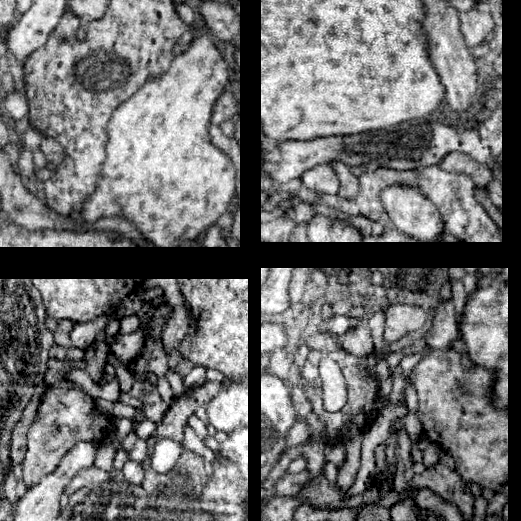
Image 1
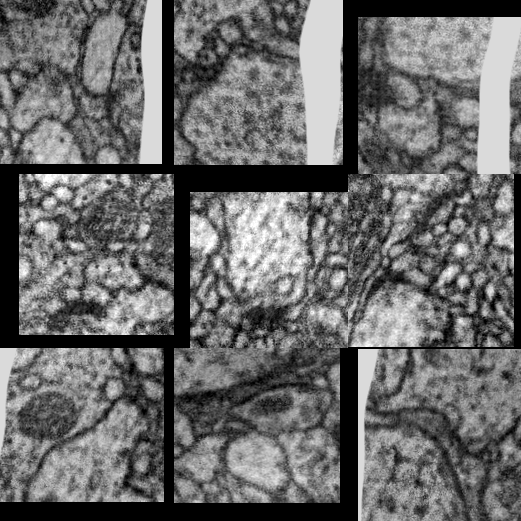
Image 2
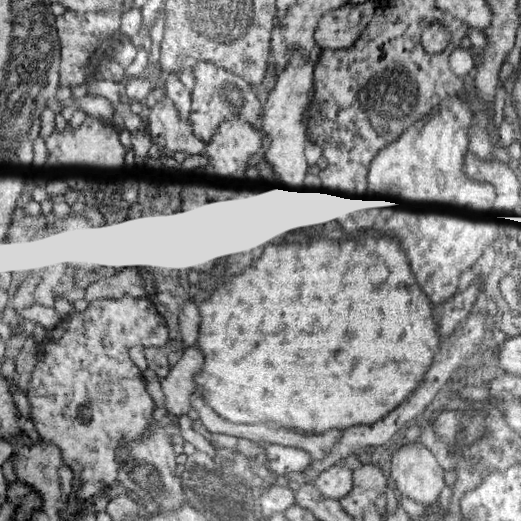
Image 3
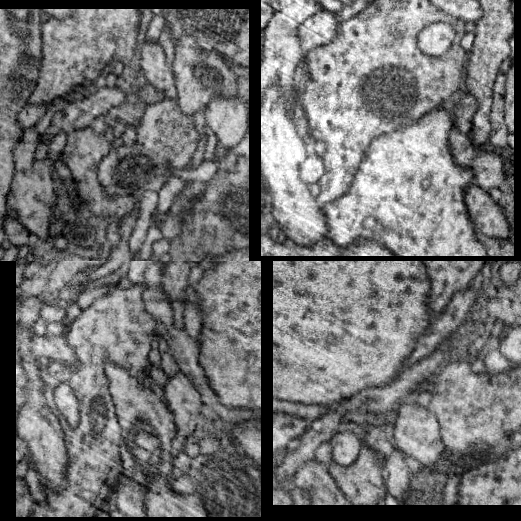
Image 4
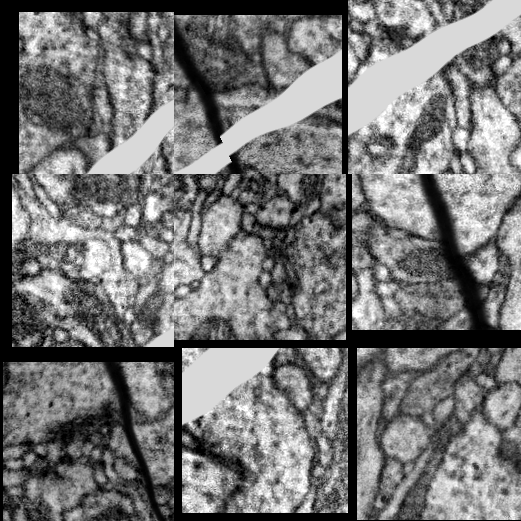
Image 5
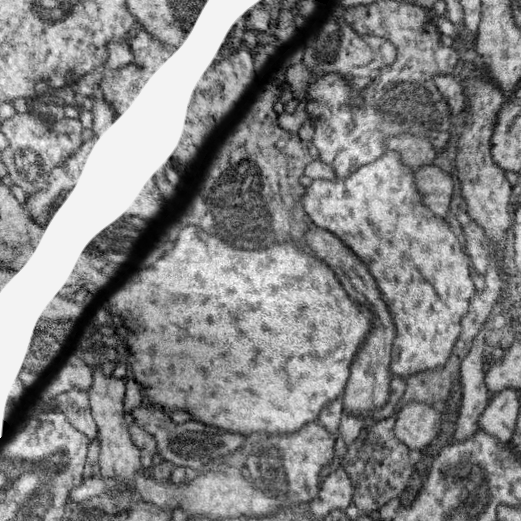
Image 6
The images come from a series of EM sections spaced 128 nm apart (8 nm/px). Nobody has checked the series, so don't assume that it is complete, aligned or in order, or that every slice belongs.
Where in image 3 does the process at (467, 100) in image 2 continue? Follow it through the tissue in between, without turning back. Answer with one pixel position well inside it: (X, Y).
(281, 459)

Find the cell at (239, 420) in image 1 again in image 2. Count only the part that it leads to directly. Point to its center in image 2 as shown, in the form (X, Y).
(48, 94)

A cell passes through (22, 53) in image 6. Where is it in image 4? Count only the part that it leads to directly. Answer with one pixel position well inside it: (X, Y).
(75, 49)

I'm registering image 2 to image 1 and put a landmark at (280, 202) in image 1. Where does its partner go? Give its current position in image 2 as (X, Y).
(468, 149)

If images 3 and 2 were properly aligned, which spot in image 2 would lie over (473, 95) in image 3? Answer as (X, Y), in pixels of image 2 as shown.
(131, 423)

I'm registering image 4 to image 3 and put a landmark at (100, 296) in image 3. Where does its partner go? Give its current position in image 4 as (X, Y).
(111, 290)

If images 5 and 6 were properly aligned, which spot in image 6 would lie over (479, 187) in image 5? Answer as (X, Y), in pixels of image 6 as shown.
(322, 359)

